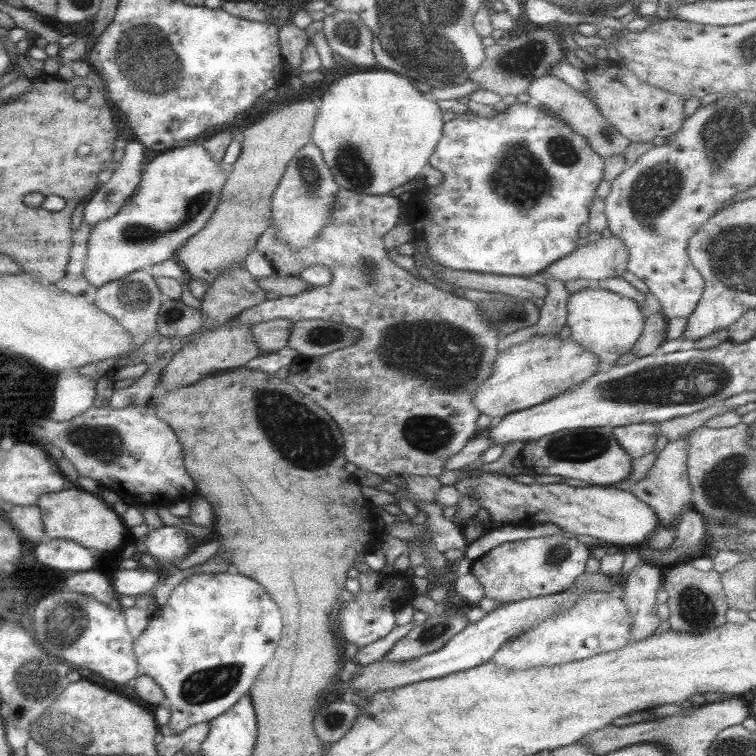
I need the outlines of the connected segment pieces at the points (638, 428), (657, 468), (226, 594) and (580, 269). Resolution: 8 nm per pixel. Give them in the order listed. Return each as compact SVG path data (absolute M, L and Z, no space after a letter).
M653 423L628 424L613 427L611 430L616 444L631 459L653 452L656 436L659 433Z
M686 436L677 438L674 442L667 442L665 448L656 456L655 461L645 476L635 484L629 486L628 491L643 504L647 504L658 520L658 526L673 527L677 525L681 514L692 510L691 488L686 477L685 452L688 448Z
M199 571L192 572L187 578L179 582L175 587L172 588L165 604L159 606L151 613L149 617L149 622L147 626L141 631L141 634L137 638L133 639L132 649L137 661L137 668L139 670L138 674L148 676L153 679L153 682L163 690L163 701L162 704L167 706L169 710L169 721L167 722L167 730L169 730L169 735L176 735L183 732L185 728L209 721L216 716L219 716L222 712L231 708L237 700L243 696L243 694L248 694L251 684L255 683L257 675L275 652L277 644L279 644L280 632L282 629L281 613L279 608L271 597L265 592L265 589L261 587L257 582L246 578L245 576L240 576L234 571L229 571L226 573L218 574L204 574Z
M604 234L595 241L588 241L587 245L575 248L571 254L559 258L549 264L540 274L547 281L549 278L557 280L573 280L583 278L594 284L603 278L615 278L626 271L627 250L611 234Z

